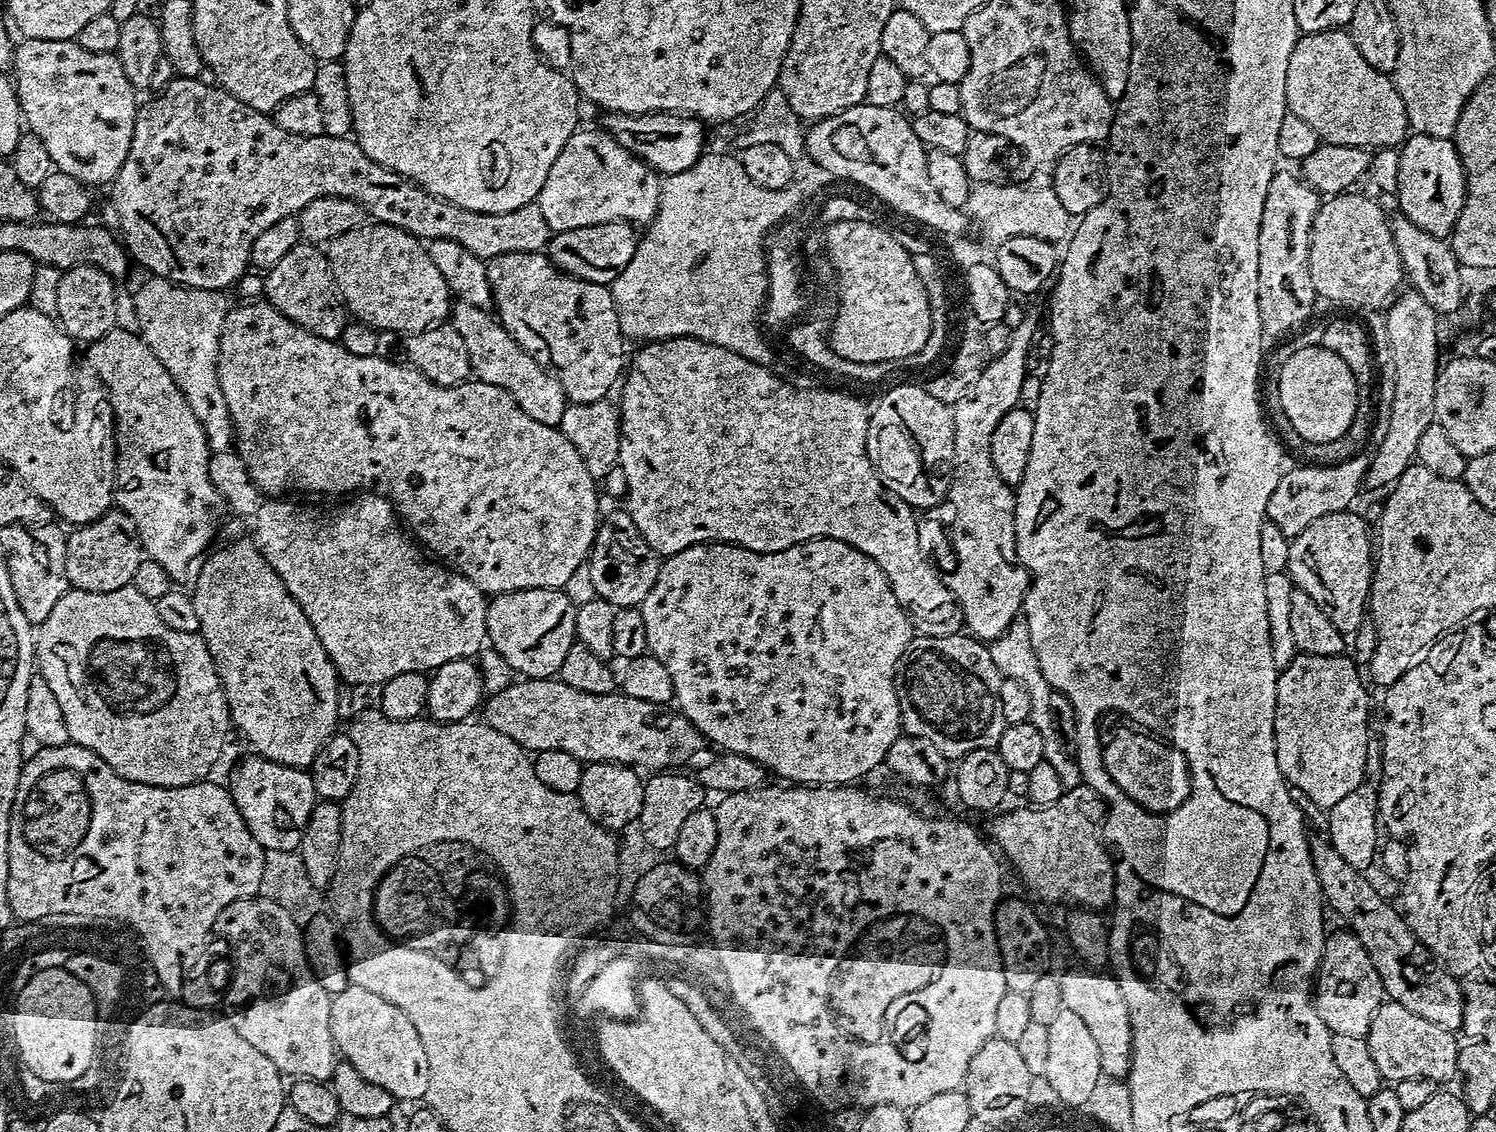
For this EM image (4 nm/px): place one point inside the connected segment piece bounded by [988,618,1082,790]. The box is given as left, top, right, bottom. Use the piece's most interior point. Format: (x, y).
(1013, 653)

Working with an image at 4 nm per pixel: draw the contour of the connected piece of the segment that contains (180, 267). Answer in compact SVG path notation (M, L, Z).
M176 76L165 88L157 91L152 97L154 98L149 104L141 103L139 105L130 150L126 154L126 162L122 162L122 170L118 170L115 180L110 185L110 191L112 191L112 200L116 203L116 216L120 219L121 233L119 232L119 235L122 237L122 243L129 257L135 263L137 260L142 267L149 268L152 276L161 276L163 280L168 280L171 284L182 284L185 288L201 288L215 292L231 289L249 271L252 263L252 247L258 234L270 230L270 226L274 226L274 222L282 222L282 218L296 216L303 208L310 206L310 202L314 202L314 198L326 198L327 196L350 198L354 202L358 202L358 206L362 206L365 213L375 223L394 226L398 230L408 232L421 242L430 240L458 242L458 246L466 246L466 250L470 250L470 254L474 254L479 260L485 262L506 254L544 252L549 240L554 235L552 227L542 215L542 210L534 202L526 206L518 206L518 210L498 214L466 210L462 206L451 204L448 200L430 194L425 188L419 188L411 180L398 175L397 172L391 172L378 166L378 162L371 160L355 139L347 136L325 135L302 138L298 134L286 134L286 130L282 130L282 126L278 126L271 115L246 106L246 102L238 102L238 98L231 96L225 88L202 85L198 79L191 76Z

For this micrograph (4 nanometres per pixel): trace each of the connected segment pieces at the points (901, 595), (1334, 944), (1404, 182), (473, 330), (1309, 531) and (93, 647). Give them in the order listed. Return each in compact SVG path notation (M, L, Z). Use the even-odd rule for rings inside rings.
M689 336L654 340L639 345L636 353L631 353L626 371L619 385L620 400L620 458L618 472L624 475L624 484L628 487L626 511L634 518L634 526L646 538L646 542L661 557L667 558L686 550L695 544L737 544L751 552L781 552L790 550L790 546L804 544L808 540L841 540L854 550L866 554L886 574L894 598L898 598L901 608L908 614L913 629L919 635L930 638L946 638L957 635L964 628L962 606L954 594L944 585L940 573L931 560L922 554L918 546L918 516L914 509L885 488L880 475L868 457L868 417L870 408L856 396L847 396L844 392L827 392L824 388L795 388L787 384L780 376L775 376L767 364L759 364L750 358L734 354L731 346L707 344Z
M1347 930L1339 931L1329 931L1325 935L1324 953L1314 977L1314 1003L1333 1036L1347 1034L1353 1038L1365 1038L1370 1022L1374 1022L1374 1014L1378 1014L1380 1005L1386 1000L1382 978L1378 978L1378 970L1374 970L1366 946L1358 942L1356 935Z
M1409 135L1400 148L1398 162L1398 190L1394 193L1394 200L1400 203L1398 212L1414 224L1426 230L1428 234L1443 238L1451 237L1454 226L1458 222L1458 214L1462 214L1464 196L1468 186L1464 182L1464 167L1460 155L1452 140L1443 140L1433 136Z
M456 300L450 313L450 323L458 334L462 334L462 342L470 353L470 366L475 379L486 382L490 386L498 386L518 402L518 406L534 422L542 422L542 426L557 427L562 422L562 414L570 403L564 397L562 386L549 372L542 370L516 339L505 330L504 325L489 309L470 306L470 302Z
M1356 510L1331 512L1306 526L1302 534L1291 537L1290 562L1287 574L1291 577L1293 585L1299 591L1310 594L1318 606L1322 606L1326 618L1338 626L1338 630L1345 634L1356 632L1360 623L1365 623L1366 613L1370 608L1372 594L1372 570L1374 567L1374 536L1368 533L1368 524L1356 513Z
M129 586L113 592L65 592L58 606L50 610L50 618L46 618L43 624L39 625L38 635L34 640L34 656L38 661L39 675L44 676L46 682L50 682L50 690L54 690L54 695L58 697L58 706L62 706L62 718L66 718L66 730L70 730L71 743L80 744L86 750L98 754L98 758L105 760L122 778L139 784L177 788L187 784L199 784L219 762L220 755L224 752L224 739L228 736L228 728L230 732L230 717L216 667L210 658L210 650L206 650L206 642L199 634L181 634L179 630L170 630L170 626L166 626L166 622L158 618L155 603L142 598L138 590Z

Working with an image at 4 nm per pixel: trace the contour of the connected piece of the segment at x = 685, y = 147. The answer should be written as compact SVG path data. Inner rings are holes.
M617 112L607 113L603 117L603 131L618 142L630 154L644 161L650 168L655 168L657 173L667 174L681 172L690 166L705 151L704 131L705 125L693 116L676 116L673 112L651 112L641 116L627 116Z

